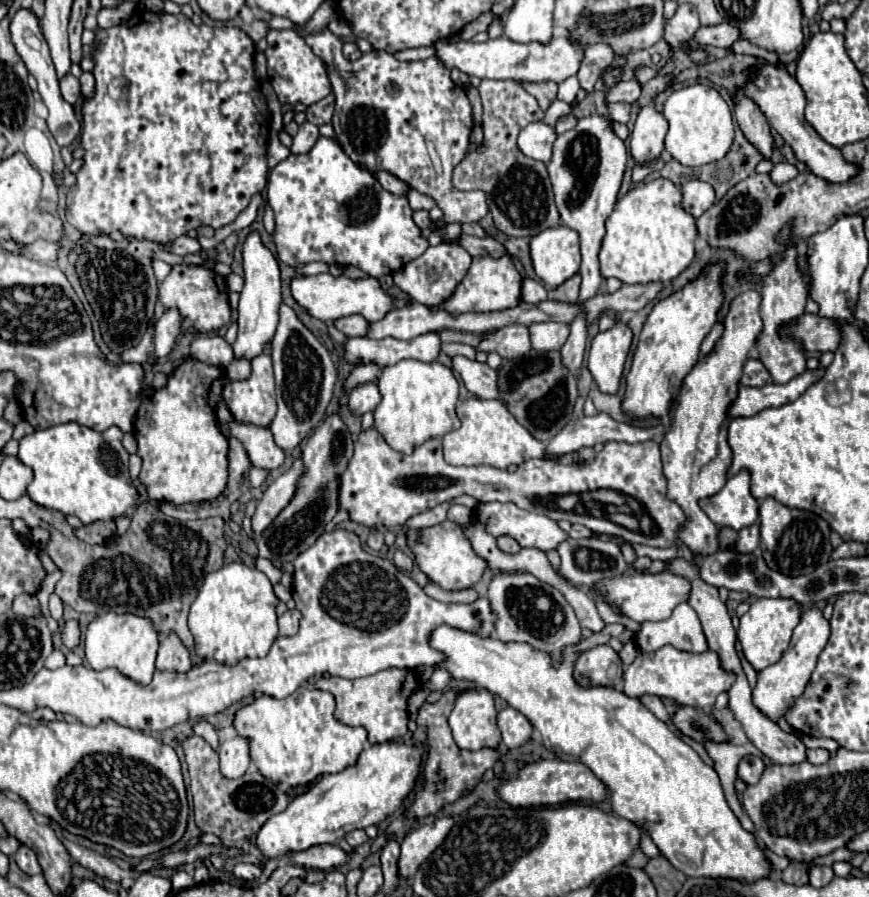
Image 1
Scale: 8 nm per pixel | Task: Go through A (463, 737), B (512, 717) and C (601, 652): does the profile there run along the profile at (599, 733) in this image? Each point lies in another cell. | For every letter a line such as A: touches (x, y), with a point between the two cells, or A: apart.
A: touches (485, 689)
B: touches (523, 715)
C: touches (584, 651)

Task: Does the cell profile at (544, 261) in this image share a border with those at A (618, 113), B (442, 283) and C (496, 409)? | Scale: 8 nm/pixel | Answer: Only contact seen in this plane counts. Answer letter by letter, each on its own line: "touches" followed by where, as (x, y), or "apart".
A: apart
B: apart
C: apart

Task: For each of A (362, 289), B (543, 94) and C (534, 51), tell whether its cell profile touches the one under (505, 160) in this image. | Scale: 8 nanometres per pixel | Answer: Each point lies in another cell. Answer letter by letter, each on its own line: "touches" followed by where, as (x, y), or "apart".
A: apart
B: touches (533, 97)
C: touches (502, 79)

